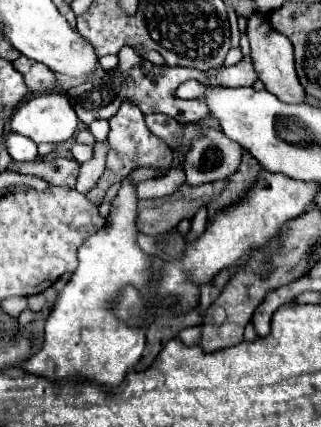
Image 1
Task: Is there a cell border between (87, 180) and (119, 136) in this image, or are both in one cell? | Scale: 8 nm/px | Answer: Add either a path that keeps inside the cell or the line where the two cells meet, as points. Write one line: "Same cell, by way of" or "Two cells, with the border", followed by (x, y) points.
Two cells, with the border (86, 196), (94, 187), (96, 187), (98, 181), (102, 178), (102, 175), (106, 170), (107, 156), (109, 153), (109, 141), (107, 140)

